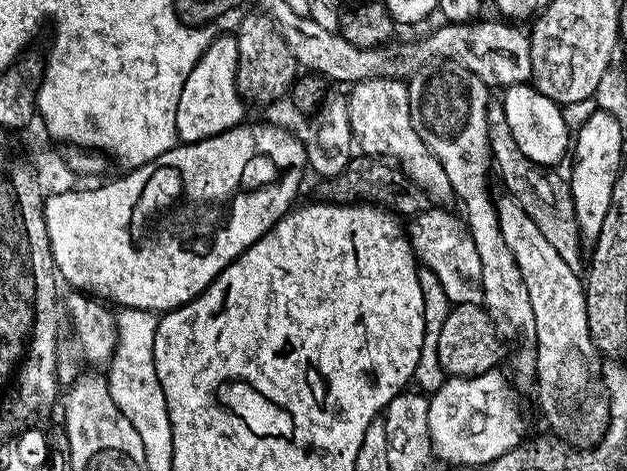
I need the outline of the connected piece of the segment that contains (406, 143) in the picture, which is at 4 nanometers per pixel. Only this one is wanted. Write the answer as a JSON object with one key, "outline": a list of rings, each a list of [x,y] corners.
{"outline":[[[402,78],[365,79],[354,83],[350,90],[347,99],[348,118],[358,149],[362,153],[375,154],[378,158],[386,158],[398,164],[427,193],[432,203],[454,203],[456,197],[453,184],[449,184],[449,176],[445,176],[441,160],[429,152],[425,140],[417,136],[417,128],[413,128],[413,120],[409,116],[407,82]]]}

